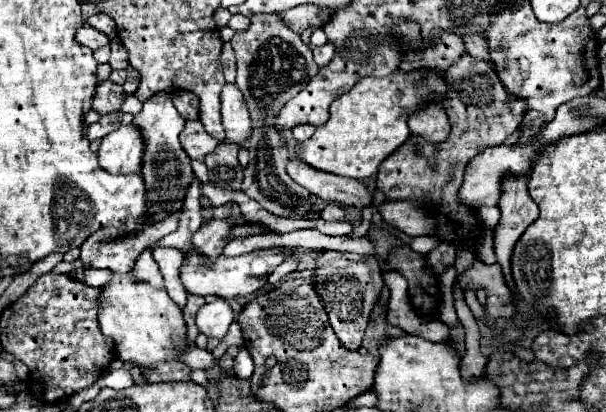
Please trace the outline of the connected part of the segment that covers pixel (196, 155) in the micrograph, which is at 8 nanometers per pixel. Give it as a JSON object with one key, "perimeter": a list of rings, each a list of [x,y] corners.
{"perimeter":[[[186,121],[186,127],[180,133],[180,143],[188,157],[198,161],[204,161],[204,157],[218,147],[218,141],[204,131],[200,121]]]}

